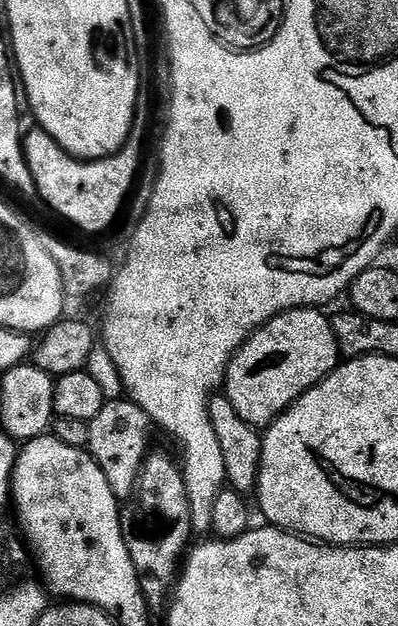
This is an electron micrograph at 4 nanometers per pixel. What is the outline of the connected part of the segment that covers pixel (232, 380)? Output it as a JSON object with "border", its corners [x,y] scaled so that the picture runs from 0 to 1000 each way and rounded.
{"border":[[[736,492],[706,498],[656,524],[643,526],[613,553],[583,572],[568,593],[563,631],[593,649],[593,661],[613,674],[641,681],[676,681],[693,666],[731,652],[776,620],[789,620],[819,601],[829,599],[854,580],[854,564],[844,534],[829,519],[829,505],[799,492]]]}

